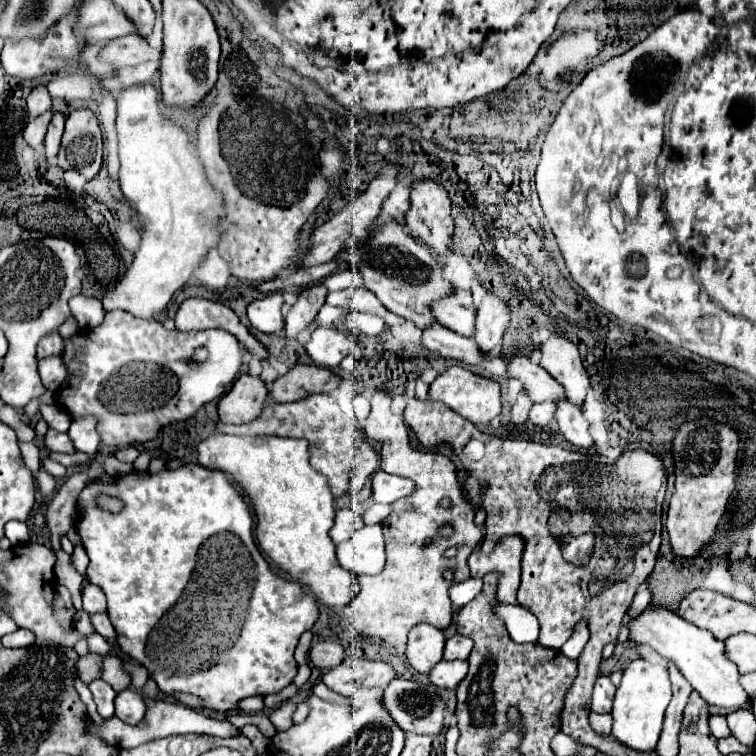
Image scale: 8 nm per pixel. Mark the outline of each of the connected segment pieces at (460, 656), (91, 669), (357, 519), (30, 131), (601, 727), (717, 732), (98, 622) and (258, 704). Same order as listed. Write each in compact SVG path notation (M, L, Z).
M455 634L455 636L451 636L447 640L443 658L445 660L467 660L471 648L473 648L473 640L471 638L465 638L461 634Z
M97 654L79 656L77 668L79 668L79 676L85 684L93 682L95 678L101 678L101 660L103 660L103 656L97 656Z
M339 508L335 514L335 524L329 530L329 536L335 544L341 544L343 540L351 538L351 534L359 528L363 528L363 518L351 508Z
M47 110L45 114L33 118L33 120L27 124L23 136L25 136L25 140L27 140L33 148L39 146L39 144L43 144L43 138L45 138L45 132L47 132L47 126L49 126L51 118L53 118L53 112Z
M589 714L589 722L591 728L599 734L599 736L609 736L611 734L611 716L609 714Z
M709 716L709 728L711 728L715 738L725 738L725 736L731 734L729 728L727 728L725 716Z
M103 612L103 614L93 614L91 616L91 624L95 626L95 630L103 636L103 638L107 638L107 640L115 640L115 628L113 628L113 624L111 624L111 620L109 620L109 616Z
M251 696L251 698L245 698L239 702L239 710L245 712L245 714L255 714L255 712L261 712L263 710L263 698L261 696Z

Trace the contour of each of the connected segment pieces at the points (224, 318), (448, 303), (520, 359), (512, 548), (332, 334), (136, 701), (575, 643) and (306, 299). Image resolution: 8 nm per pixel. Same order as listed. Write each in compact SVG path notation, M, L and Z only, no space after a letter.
M189 298L185 300L175 316L175 326L181 332L191 330L209 330L209 328L221 328L231 332L249 354L259 356L261 360L269 358L267 348L239 322L235 312L219 302L203 300L203 298Z
M453 286L453 294L443 300L435 300L431 304L431 312L435 314L435 320L439 324L447 326L449 330L453 330L461 336L473 336L475 308L473 308L471 294L467 290Z
M515 354L507 360L507 378L515 378L523 384L527 396L533 402L545 402L545 400L559 400L563 398L563 386L551 378L549 372L545 372L543 366L533 362L527 356Z
M509 534L495 544L491 554L483 554L475 550L469 558L471 576L485 576L489 572L499 572L501 578L497 582L497 598L501 602L517 604L517 588L519 588L519 564L523 556L523 538L519 534Z
M315 328L311 340L305 344L305 350L311 356L313 364L323 368L337 368L341 360L349 354L351 346L353 338L347 332Z
M133 688L121 690L115 698L115 716L121 718L125 724L139 724L145 716L145 702L141 694Z
M587 618L579 620L579 624L575 624L575 630L571 634L571 638L563 644L563 654L569 658L577 658L585 646L585 622Z
M323 284L305 288L301 292L297 304L293 304L289 314L285 316L285 332L289 338L295 338L303 328L307 328L315 320L319 308L325 302L325 296L327 296L327 288Z

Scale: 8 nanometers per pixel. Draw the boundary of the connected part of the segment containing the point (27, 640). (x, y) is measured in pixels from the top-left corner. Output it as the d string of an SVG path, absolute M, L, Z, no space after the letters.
M19 628L19 630L3 636L1 642L3 642L3 646L9 646L9 648L25 648L25 646L31 646L35 642L35 634L31 630Z

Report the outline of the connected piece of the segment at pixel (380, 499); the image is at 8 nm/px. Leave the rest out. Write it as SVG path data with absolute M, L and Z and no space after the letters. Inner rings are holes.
M377 470L371 476L371 498L377 504L391 504L397 498L407 496L413 490L413 484L407 478L391 476L383 470Z

